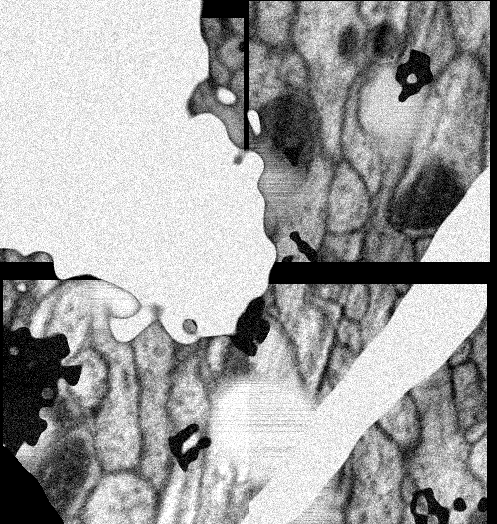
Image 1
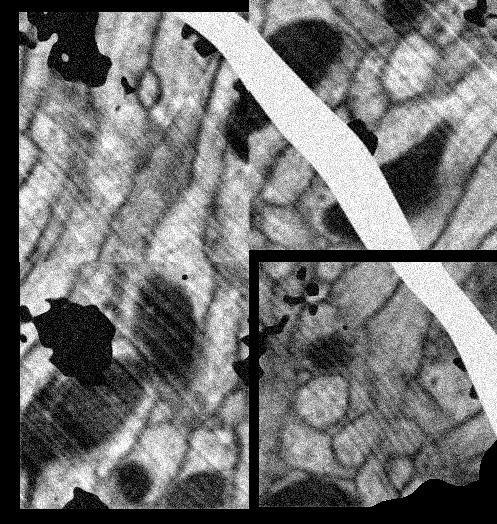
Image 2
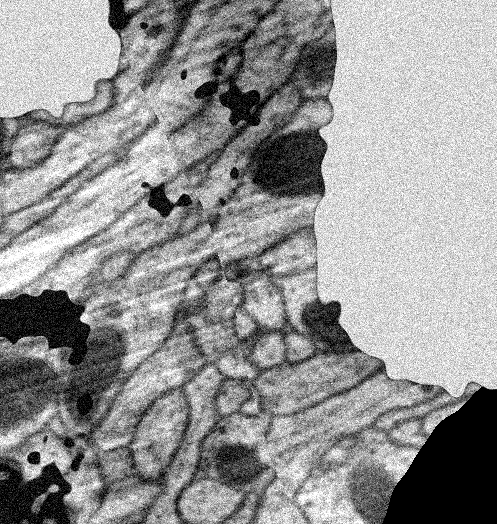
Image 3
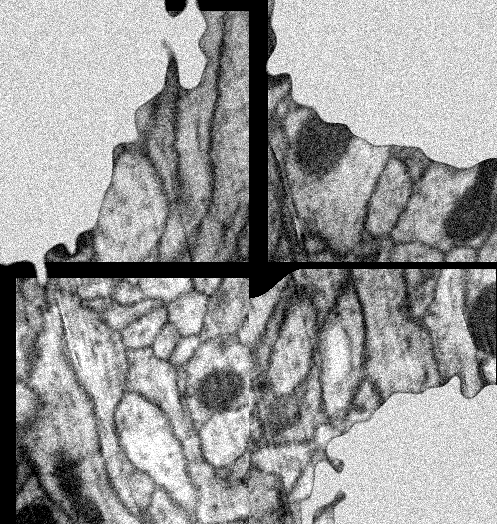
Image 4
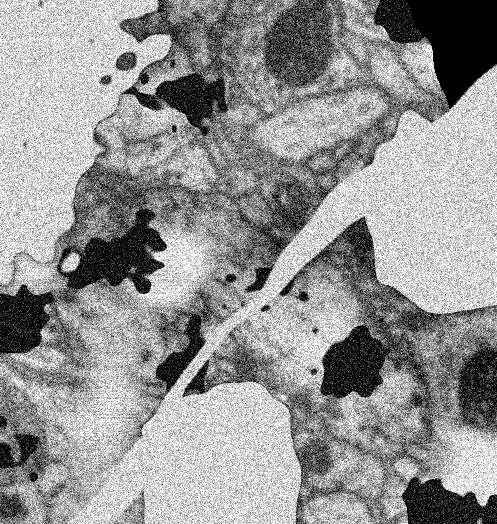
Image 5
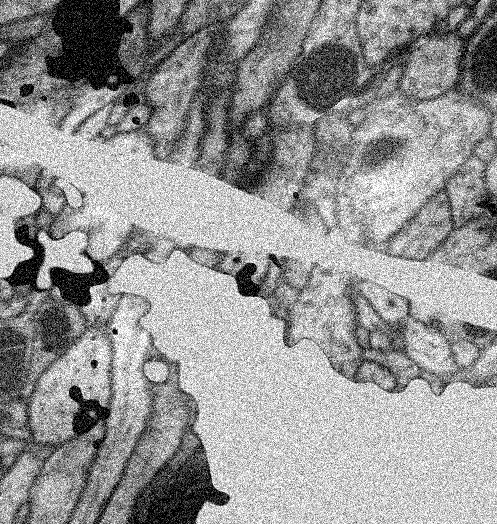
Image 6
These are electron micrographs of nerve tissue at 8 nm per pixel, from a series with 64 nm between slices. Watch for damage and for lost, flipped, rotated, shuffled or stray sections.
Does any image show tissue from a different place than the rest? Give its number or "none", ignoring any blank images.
5

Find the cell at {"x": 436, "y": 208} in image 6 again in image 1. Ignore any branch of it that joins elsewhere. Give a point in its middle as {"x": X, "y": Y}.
{"x": 350, "y": 203}

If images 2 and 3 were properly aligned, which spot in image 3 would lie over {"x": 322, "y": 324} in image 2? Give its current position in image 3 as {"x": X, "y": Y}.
{"x": 245, "y": 435}

